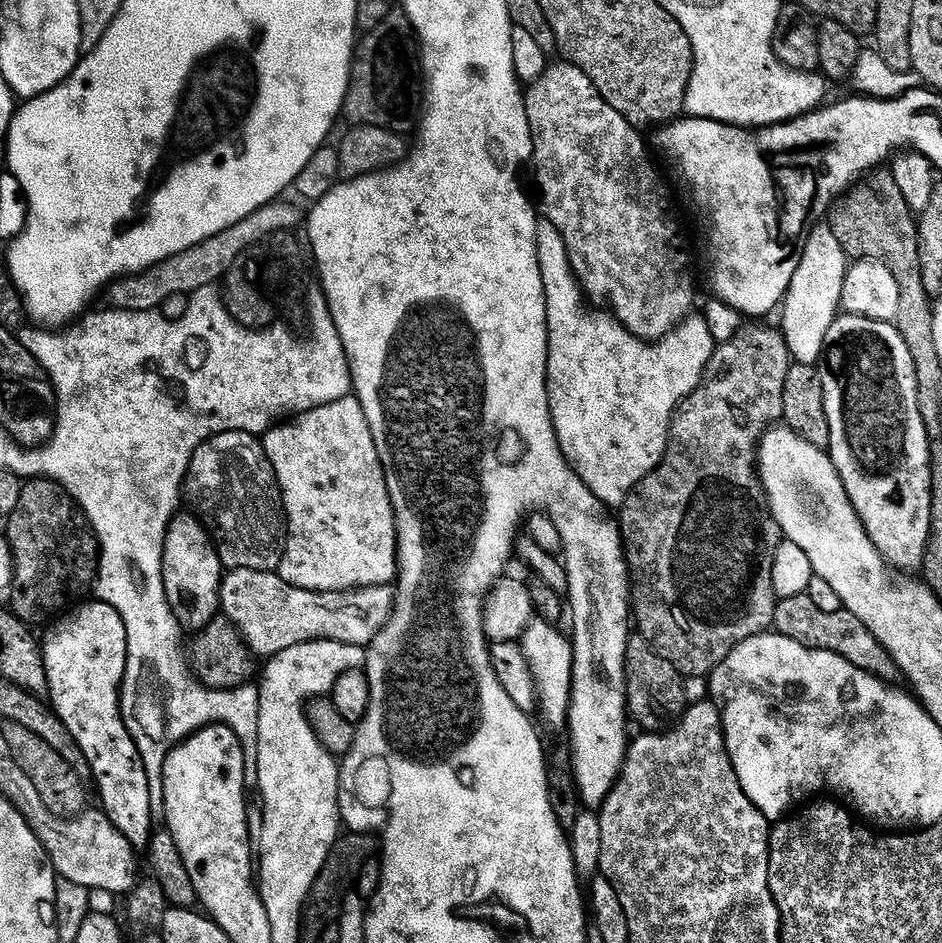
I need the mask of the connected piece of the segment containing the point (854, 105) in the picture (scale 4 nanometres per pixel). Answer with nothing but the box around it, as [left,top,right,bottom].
[793,96,907,220]

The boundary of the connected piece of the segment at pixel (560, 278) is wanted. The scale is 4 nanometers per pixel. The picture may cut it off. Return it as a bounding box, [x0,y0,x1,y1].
[539,256,716,508]

